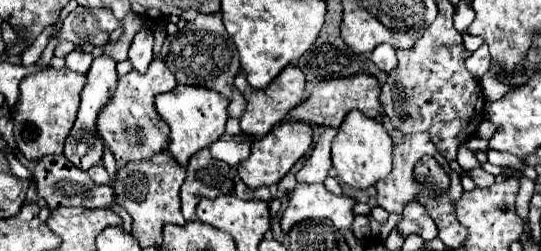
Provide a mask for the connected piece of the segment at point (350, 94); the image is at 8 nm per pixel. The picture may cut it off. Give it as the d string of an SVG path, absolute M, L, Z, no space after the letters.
M356 74L356 76L348 76L348 78L324 80L324 82L316 84L314 92L302 104L292 108L284 120L286 122L310 122L310 124L338 128L342 124L344 116L350 110L360 110L364 116L376 118L382 110L378 96L380 96L378 80L374 76L368 76L368 74Z

